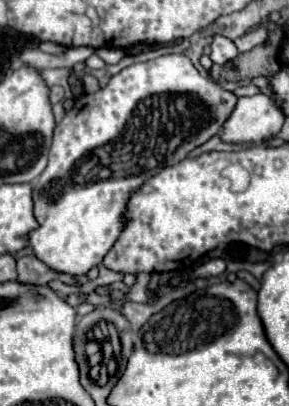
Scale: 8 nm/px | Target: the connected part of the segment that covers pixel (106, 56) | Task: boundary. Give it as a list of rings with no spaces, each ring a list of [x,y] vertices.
[[[107,47],[97,49],[97,53],[101,55],[101,59],[103,59],[105,63],[119,63],[119,61],[121,61],[121,57],[125,55],[121,49],[107,49]]]

